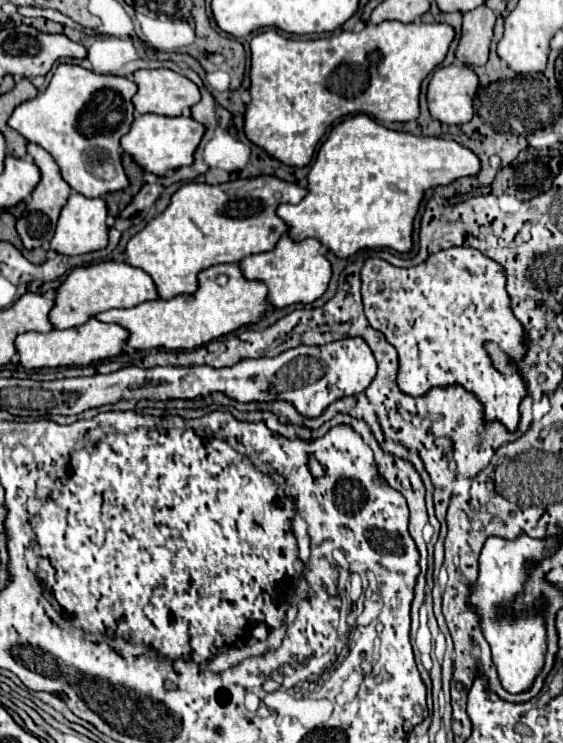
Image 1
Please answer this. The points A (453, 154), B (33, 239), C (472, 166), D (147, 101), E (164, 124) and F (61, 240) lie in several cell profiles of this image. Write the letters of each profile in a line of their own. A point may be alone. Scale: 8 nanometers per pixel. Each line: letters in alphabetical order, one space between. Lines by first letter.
A C
B
D
E
F

